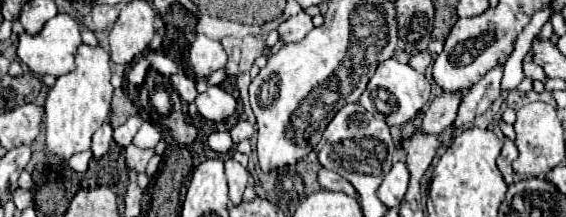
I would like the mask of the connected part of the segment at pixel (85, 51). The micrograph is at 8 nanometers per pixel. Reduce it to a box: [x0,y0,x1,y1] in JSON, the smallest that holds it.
[46,45,114,157]

